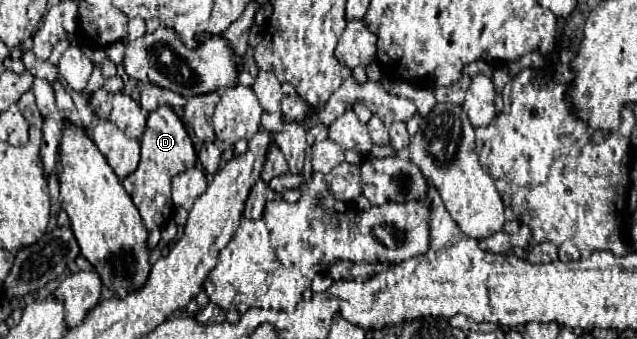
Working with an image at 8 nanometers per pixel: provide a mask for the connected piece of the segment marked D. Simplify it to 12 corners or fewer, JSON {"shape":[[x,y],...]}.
{"shape":[[169,106],[147,114],[141,160],[121,180],[147,230],[169,222],[171,178],[197,151]]}

